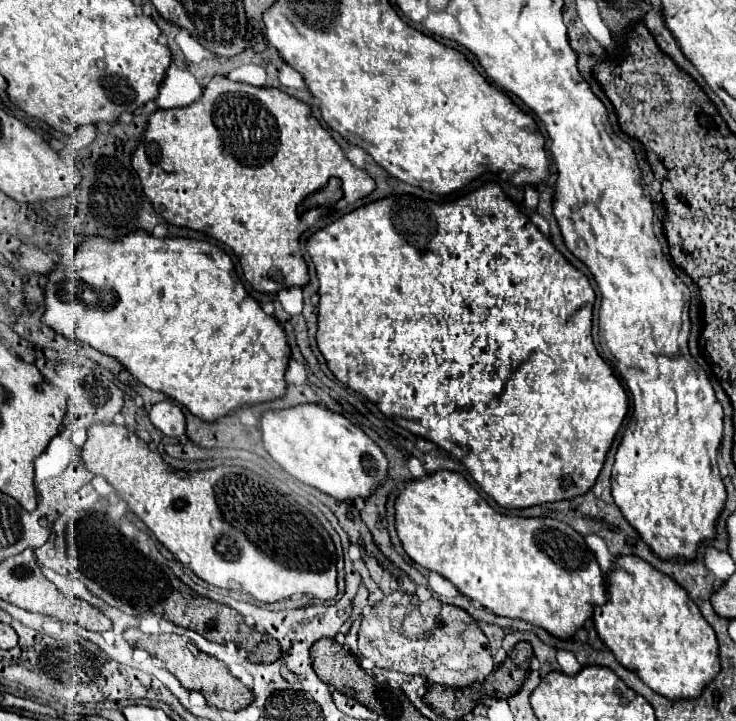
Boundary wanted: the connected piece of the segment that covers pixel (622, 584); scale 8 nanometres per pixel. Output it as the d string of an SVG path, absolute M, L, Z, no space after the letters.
M616 556L606 580L608 602L594 610L592 620L616 660L670 700L698 696L718 674L718 642L686 590L638 556Z

